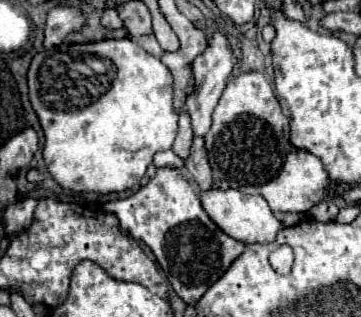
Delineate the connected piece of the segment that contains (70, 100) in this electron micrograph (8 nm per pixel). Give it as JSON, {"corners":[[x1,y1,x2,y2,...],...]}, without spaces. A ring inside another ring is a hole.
{"corners":[[106,38,88,44,60,44,34,54,28,72,30,102,46,138,44,162,62,188,98,194,132,188,152,164,154,154,172,148,180,118,174,108,172,72,134,40],[78,56,90,56,90,60,82,62]]}

